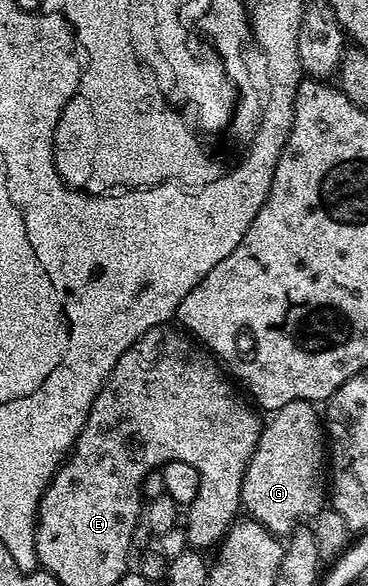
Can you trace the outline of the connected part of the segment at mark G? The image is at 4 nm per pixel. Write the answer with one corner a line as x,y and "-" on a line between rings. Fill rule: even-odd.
292,401
273,412
269,419
261,428
258,445
244,472
240,498
251,518
271,533
284,537
303,524
300,522
314,519
317,512
323,510
326,501
326,489
322,487
322,473
326,471
326,433
317,406
306,401

